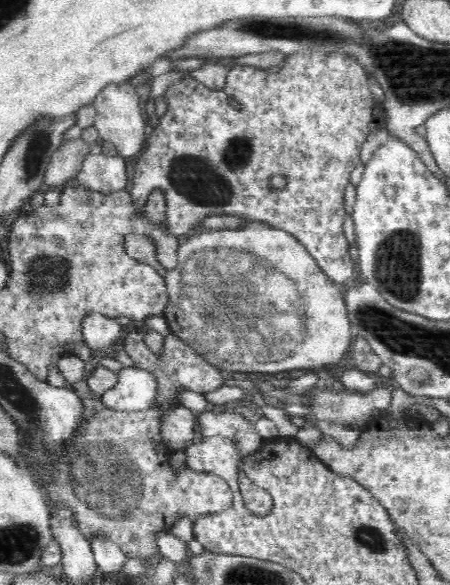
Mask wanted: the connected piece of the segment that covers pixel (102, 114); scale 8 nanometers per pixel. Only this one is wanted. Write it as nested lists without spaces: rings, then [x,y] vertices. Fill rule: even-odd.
[[[129,82],[107,84],[93,100],[96,115],[93,126],[104,142],[111,143],[118,155],[125,160],[131,161],[143,152],[146,120],[140,109],[140,98],[136,93],[136,87]]]

